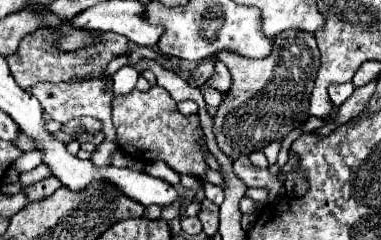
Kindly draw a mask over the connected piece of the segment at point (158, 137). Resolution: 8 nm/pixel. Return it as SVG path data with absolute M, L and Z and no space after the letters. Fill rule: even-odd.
M153 86L149 92L139 92L137 88L127 96L115 100L113 106L113 126L117 130L119 146L139 162L161 160L179 174L201 178L207 174L209 164L205 160L205 132L199 122L199 114L181 114L175 108L171 94Z

